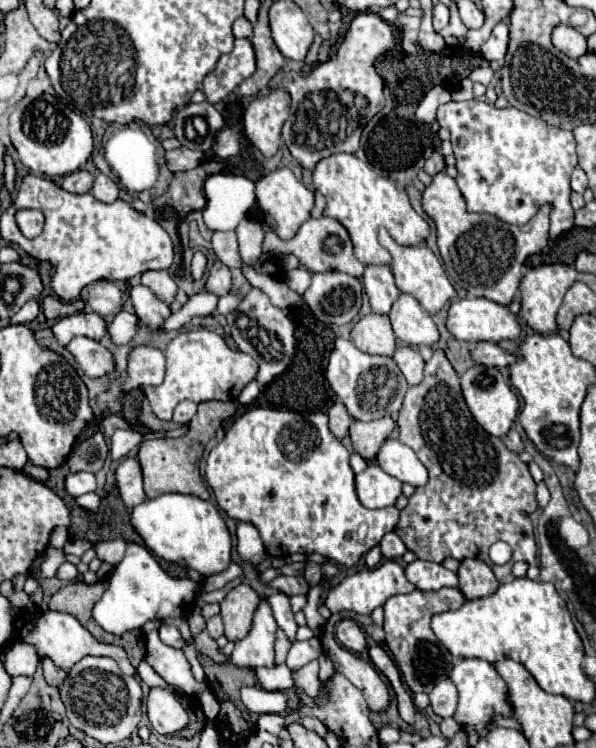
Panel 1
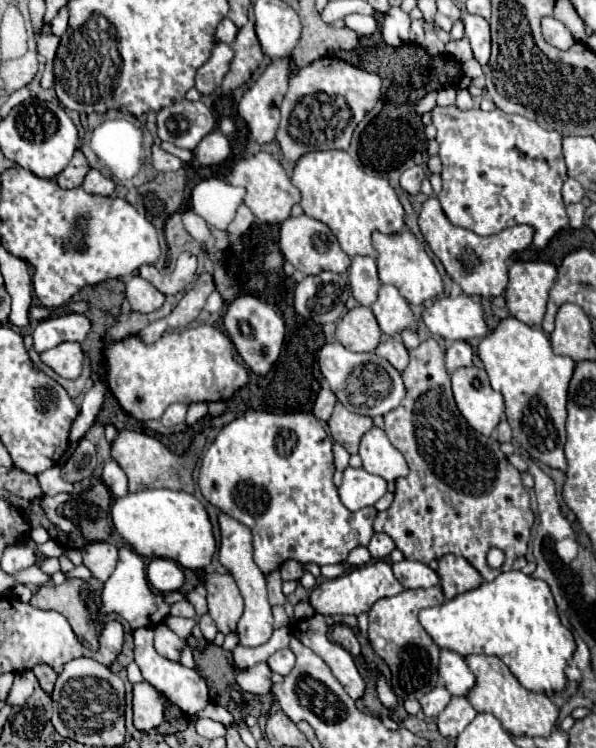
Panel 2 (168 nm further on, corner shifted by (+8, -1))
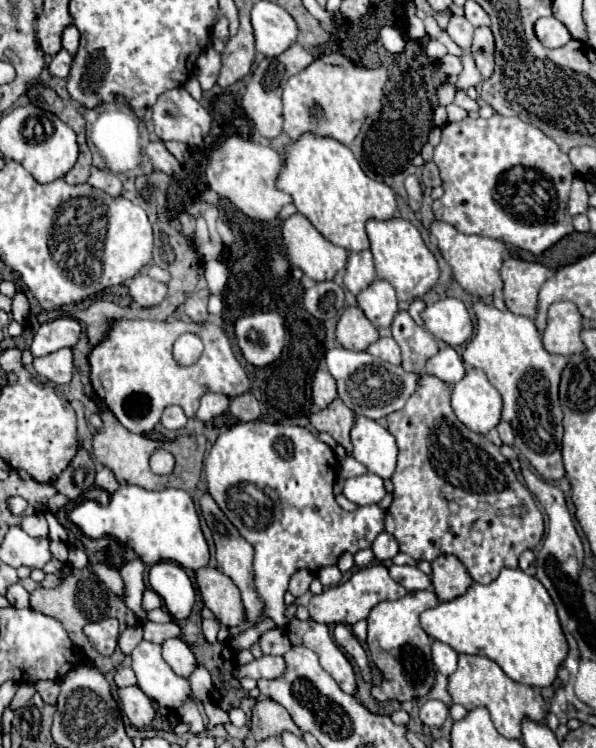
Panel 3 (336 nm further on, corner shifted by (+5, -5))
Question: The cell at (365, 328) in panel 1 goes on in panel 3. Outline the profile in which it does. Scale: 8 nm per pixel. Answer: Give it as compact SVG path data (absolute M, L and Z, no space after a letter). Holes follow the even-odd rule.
M348 306L338 320L336 338L348 350L366 350L372 342L378 340L378 330L364 316L364 312L360 312L358 306Z

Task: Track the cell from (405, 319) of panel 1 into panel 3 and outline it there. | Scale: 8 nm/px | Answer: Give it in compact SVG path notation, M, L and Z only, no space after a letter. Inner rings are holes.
M374 278L374 282L356 296L356 302L366 318L378 328L388 328L394 320L394 314L398 312L394 288L380 278Z

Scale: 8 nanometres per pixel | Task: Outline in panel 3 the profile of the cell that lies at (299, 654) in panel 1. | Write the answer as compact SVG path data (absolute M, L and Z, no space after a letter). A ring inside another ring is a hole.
M264 654L262 658L254 658L252 662L244 666L236 666L232 670L232 676L242 680L242 678L278 678L284 672L284 658L282 656L268 656Z

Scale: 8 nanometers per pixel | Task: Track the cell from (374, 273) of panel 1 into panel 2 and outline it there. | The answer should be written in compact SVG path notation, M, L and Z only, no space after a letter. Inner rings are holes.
M355 256L349 266L349 286L359 304L371 306L373 300L377 300L377 292L381 288L377 262L367 256Z

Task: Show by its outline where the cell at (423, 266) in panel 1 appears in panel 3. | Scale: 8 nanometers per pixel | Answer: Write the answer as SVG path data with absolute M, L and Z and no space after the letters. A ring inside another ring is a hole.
M398 216L390 220L368 220L366 234L370 238L370 252L374 254L376 276L388 280L394 286L398 300L412 302L416 298L422 298L438 282L438 264L412 222Z

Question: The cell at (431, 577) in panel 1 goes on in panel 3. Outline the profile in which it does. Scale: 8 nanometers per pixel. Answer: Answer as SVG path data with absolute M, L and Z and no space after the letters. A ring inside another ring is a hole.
M392 564L392 566L390 566L390 576L392 576L398 584L402 584L408 592L426 590L426 588L432 586L430 578L428 578L424 572L420 572L416 566L396 566L396 564Z

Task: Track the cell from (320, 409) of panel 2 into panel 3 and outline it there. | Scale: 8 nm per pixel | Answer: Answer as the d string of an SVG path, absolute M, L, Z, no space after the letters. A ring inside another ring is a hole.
M324 366L312 378L312 398L316 408L326 408L336 398L336 380L332 380L332 374Z

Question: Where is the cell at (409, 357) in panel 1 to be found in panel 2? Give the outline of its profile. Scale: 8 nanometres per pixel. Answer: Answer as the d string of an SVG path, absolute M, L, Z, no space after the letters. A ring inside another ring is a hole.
M387 338L385 342L381 342L377 346L375 354L389 360L391 366L397 372L403 372L407 368L407 364L409 364L409 352L407 352L407 348L403 346L403 342L399 338Z

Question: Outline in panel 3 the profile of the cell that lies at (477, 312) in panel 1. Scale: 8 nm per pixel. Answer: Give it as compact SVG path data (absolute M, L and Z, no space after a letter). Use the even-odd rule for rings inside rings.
M444 298L422 310L426 330L450 346L460 346L474 334L466 306L456 298Z

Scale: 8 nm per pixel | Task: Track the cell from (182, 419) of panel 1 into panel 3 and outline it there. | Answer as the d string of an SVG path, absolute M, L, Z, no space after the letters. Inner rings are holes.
M168 406L162 414L162 424L168 428L168 430L178 430L186 424L186 414L180 406Z

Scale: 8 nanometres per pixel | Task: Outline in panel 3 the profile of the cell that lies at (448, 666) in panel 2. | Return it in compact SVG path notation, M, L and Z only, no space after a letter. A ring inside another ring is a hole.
M432 640L432 660L434 660L434 666L444 674L444 676L450 676L454 670L456 670L456 662L458 662L458 654L444 642L438 642L438 640Z

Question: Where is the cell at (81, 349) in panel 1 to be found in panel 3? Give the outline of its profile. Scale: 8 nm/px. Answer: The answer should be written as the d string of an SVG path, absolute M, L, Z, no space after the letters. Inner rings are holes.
M62 348L62 350L56 350L48 356L34 358L34 370L54 384L68 384L74 374L72 350Z

